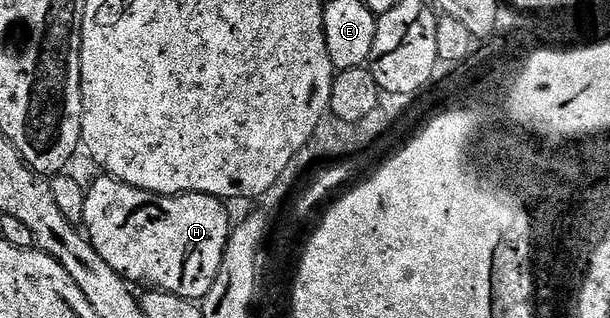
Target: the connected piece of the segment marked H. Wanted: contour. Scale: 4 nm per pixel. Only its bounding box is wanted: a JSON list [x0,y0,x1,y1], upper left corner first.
[83,174,231,302]

